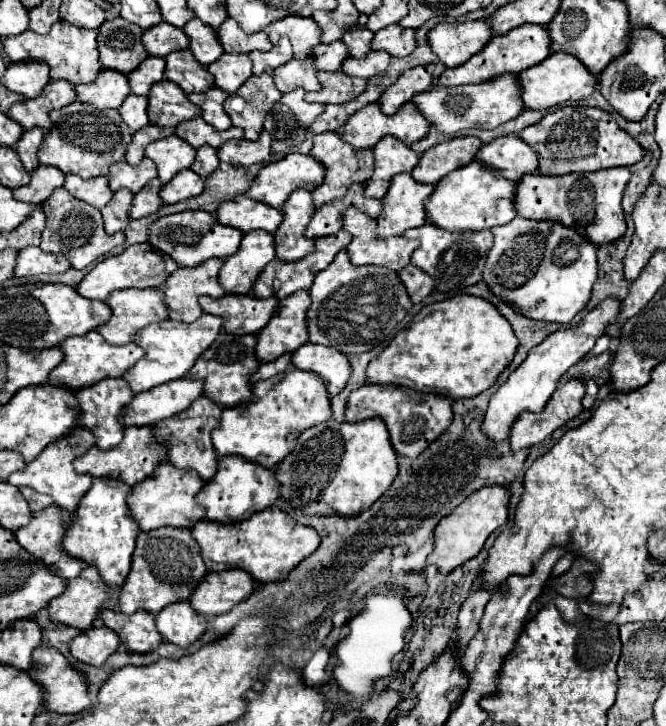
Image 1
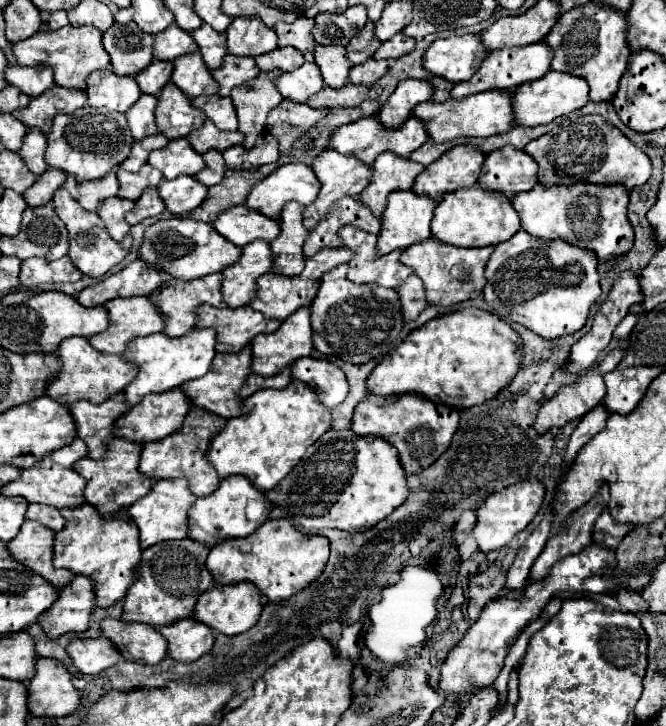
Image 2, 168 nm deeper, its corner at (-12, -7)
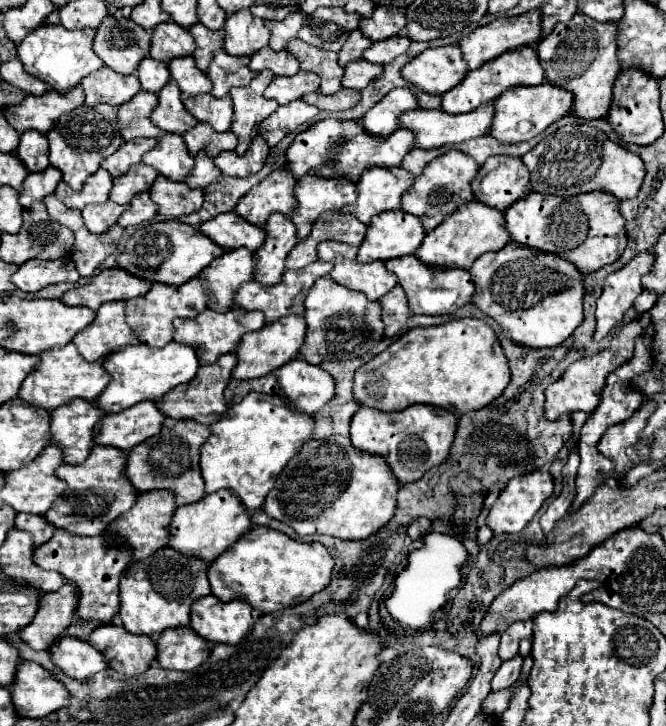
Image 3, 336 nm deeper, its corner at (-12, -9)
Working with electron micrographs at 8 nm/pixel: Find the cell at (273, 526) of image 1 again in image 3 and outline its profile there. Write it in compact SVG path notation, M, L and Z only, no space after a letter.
M252 526L210 564L208 580L212 594L216 594L222 602L244 600L252 604L254 610L270 614L302 604L316 592L324 590L330 584L332 568L332 556L322 544L296 542L278 530Z

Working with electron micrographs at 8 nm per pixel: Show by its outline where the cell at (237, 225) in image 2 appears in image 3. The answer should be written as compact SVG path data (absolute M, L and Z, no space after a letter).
M236 212L218 214L216 218L206 220L200 224L200 230L224 250L236 250L240 246L256 250L260 248L260 242L264 242L264 230L244 222Z

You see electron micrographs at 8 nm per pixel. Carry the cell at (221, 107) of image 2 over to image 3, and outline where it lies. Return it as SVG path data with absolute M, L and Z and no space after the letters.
M200 94L194 98L184 98L184 106L198 122L206 122L218 132L230 130L232 100L228 96L212 98L210 94Z

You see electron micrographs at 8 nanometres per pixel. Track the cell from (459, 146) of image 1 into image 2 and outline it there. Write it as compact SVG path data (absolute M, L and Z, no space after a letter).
M454 146L426 166L426 170L416 178L412 190L440 202L446 192L474 186L478 182L484 158L486 154L476 146Z

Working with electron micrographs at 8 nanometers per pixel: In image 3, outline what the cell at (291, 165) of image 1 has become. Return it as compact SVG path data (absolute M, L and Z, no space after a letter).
M286 168L274 170L238 200L234 212L254 226L264 226L266 218L274 212L290 216L296 208L296 200L292 196L294 186L296 178Z

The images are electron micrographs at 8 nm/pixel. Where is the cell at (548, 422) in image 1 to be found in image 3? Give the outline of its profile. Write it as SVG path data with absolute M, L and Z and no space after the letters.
M636 318L634 322L630 324L624 324L616 334L614 338L610 340L610 344L592 354L592 356L586 356L582 360L576 360L574 364L570 364L566 368L566 372L546 388L546 418L560 418L562 414L572 414L576 410L582 410L582 412L592 412L596 410L600 398L602 398L602 388L606 384L606 378L610 372L614 372L618 366L626 364L632 356L634 356L634 342L636 342L636 336L640 336L644 330L640 326L640 320Z

